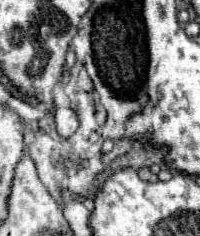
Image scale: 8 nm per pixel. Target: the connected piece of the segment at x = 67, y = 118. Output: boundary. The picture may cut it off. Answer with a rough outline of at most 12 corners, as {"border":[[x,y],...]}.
{"border":[[56,108],[54,122],[62,138],[70,138],[78,128],[70,108]]}

